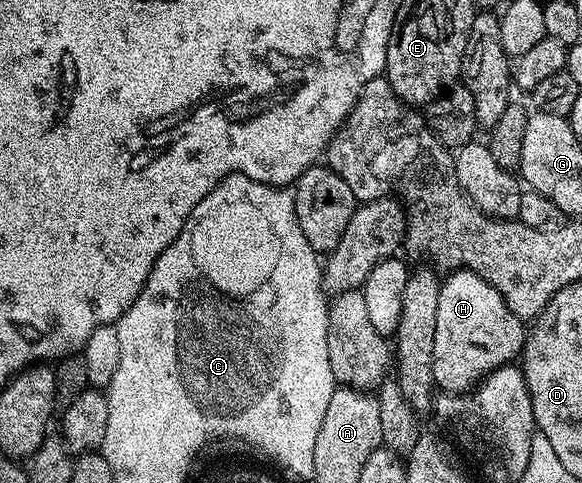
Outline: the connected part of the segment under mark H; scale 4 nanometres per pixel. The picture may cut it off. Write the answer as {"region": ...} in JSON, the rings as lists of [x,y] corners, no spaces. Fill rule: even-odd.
{"region":[[[456,270],[442,279],[437,296],[437,333],[433,336],[433,376],[440,391],[462,396],[497,368],[514,363],[523,353],[525,322],[505,304],[501,292],[472,270]]]}

